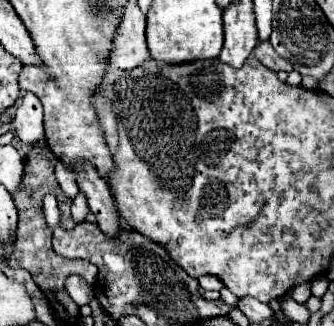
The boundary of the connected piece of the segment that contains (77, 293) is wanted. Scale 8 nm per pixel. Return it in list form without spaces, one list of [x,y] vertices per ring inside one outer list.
[[[68,276],[64,288],[66,288],[66,292],[70,294],[70,298],[72,298],[78,306],[88,304],[88,300],[92,298],[92,286],[90,286],[84,278],[80,278],[80,276]]]

